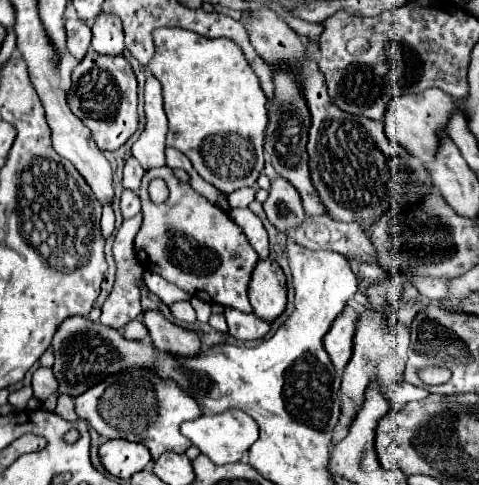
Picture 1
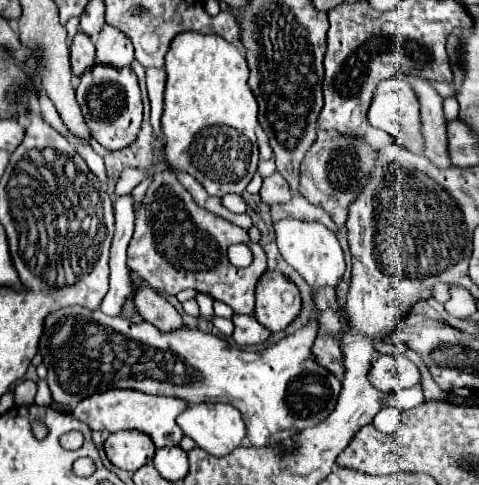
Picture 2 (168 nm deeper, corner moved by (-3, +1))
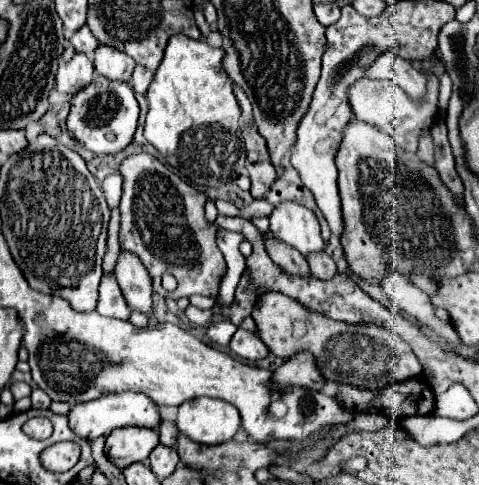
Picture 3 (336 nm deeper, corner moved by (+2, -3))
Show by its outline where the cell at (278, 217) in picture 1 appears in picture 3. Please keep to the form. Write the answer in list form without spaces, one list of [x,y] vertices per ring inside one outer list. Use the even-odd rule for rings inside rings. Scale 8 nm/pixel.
[[[270,162],[250,164],[248,174],[250,174],[250,180],[252,180],[250,194],[254,198],[264,198],[268,194],[268,188],[272,188],[272,184],[276,182],[276,176],[278,176],[278,172],[274,170],[274,166]]]

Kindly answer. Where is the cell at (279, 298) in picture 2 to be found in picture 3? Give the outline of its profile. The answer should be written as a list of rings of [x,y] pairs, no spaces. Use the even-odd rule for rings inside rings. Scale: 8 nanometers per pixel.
[[[266,292],[264,296],[260,296],[260,300],[254,304],[252,318],[256,322],[258,336],[276,356],[284,358],[294,356],[300,350],[310,350],[326,380],[342,380],[358,388],[376,390],[422,374],[422,366],[412,354],[410,346],[386,328],[330,320],[322,314],[304,308],[300,302],[284,296],[282,292]]]

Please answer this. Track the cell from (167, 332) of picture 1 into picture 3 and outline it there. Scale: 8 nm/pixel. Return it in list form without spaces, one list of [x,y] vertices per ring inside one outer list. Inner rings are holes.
[[[120,252],[118,262],[116,262],[116,278],[122,288],[122,294],[126,298],[126,304],[132,310],[138,310],[146,314],[148,318],[154,316],[152,310],[152,280],[146,272],[146,268],[140,264],[138,256]]]

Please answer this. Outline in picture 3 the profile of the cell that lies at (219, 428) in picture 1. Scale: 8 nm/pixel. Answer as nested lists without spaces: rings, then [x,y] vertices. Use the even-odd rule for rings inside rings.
[[[194,398],[178,408],[176,426],[184,436],[200,444],[222,444],[238,432],[240,414],[236,406],[224,400]]]

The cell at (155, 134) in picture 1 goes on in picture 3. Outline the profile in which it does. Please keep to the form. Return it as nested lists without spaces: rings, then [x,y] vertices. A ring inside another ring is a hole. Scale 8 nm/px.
[[[136,66],[134,68],[134,76],[132,76],[134,90],[142,90],[142,94],[146,96],[146,90],[148,90],[148,84],[152,82],[152,76],[154,76],[152,70],[148,70],[144,66]]]

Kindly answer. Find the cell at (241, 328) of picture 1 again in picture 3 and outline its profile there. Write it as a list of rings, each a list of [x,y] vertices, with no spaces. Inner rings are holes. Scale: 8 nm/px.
[[[238,328],[236,334],[232,336],[230,340],[230,350],[242,358],[248,358],[248,360],[260,360],[268,354],[268,348],[266,344],[258,338],[256,332],[248,332],[248,330],[242,330]]]

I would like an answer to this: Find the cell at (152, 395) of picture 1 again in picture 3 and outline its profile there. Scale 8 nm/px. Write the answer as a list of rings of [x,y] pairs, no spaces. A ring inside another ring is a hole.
[[[120,392],[120,394],[106,394],[92,402],[76,404],[68,412],[68,422],[70,422],[72,432],[76,432],[78,436],[82,436],[86,440],[92,440],[98,436],[108,436],[112,430],[122,428],[122,426],[140,426],[140,428],[158,430],[162,416],[160,416],[160,408],[156,404],[152,404],[152,400],[148,400],[148,396],[136,394],[136,392]]]

